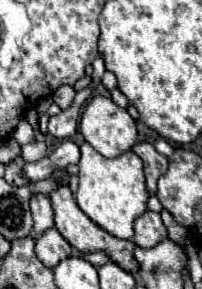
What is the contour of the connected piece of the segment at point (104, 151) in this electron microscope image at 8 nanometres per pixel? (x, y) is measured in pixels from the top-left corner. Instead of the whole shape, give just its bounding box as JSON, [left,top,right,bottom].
[79,96,137,158]

